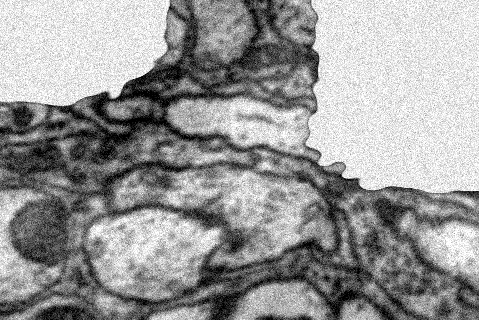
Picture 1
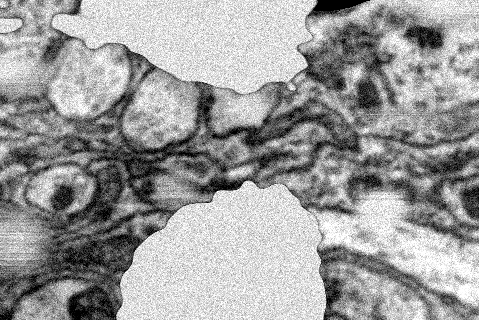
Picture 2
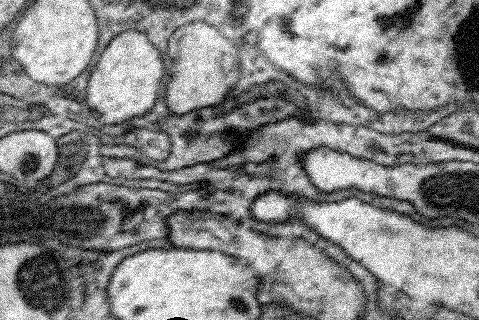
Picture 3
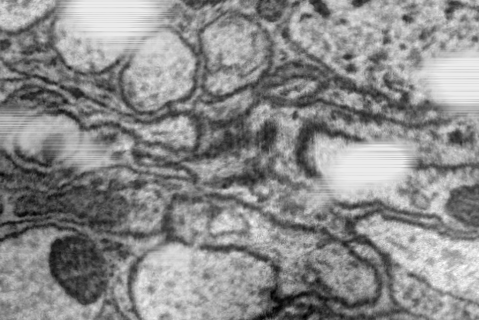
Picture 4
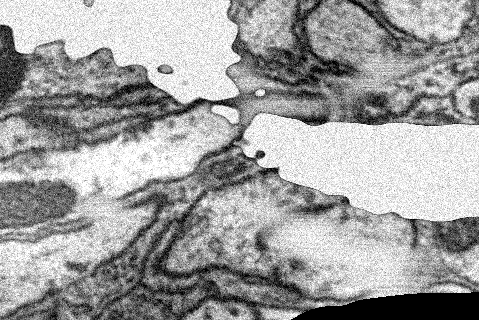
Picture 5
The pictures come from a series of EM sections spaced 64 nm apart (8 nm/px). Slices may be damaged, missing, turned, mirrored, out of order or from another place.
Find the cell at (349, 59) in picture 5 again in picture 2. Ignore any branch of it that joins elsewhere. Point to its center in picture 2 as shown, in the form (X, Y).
(165, 109)

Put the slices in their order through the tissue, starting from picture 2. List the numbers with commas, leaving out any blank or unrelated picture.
2, 3, 4, 5, 1

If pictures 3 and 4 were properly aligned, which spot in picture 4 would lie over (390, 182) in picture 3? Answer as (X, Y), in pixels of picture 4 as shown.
(417, 194)

